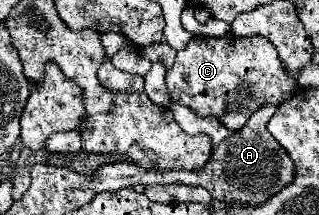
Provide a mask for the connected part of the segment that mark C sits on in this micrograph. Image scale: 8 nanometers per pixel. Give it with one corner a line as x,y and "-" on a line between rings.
227,33
219,39
193,37
191,43
177,53
173,67
167,71
167,89
169,89
171,101
189,107
191,111
195,111
195,115
215,115
215,119
219,119
223,127
231,127
231,131
239,131
253,111
265,105
283,103
285,97
293,95
295,87
297,87
295,81
291,81
281,67
275,45
267,37
259,37
259,35
235,37
233,33

